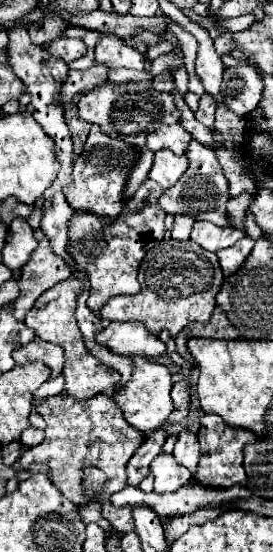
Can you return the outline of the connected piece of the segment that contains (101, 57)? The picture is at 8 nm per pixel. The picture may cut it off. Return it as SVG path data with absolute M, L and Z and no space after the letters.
M103 34L103 38L95 46L95 60L107 68L131 68L143 70L145 58L123 44L121 38L113 34Z

